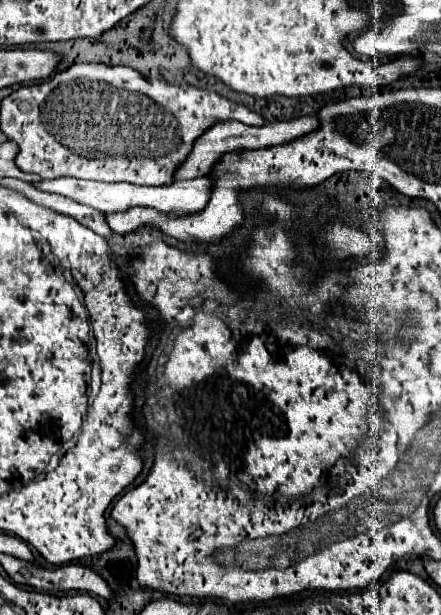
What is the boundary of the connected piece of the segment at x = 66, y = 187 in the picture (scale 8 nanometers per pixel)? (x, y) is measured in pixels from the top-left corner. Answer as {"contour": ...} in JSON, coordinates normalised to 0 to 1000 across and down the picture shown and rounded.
{"contour":[[[134,288],[134,291],[93,291],[84,298],[70,298],[75,304],[111,314],[129,314],[143,320],[156,320],[184,333],[211,337],[234,346],[265,346],[283,343],[293,337],[320,333],[320,337],[351,337],[356,343],[370,346],[447,346],[456,343],[469,327],[474,327],[474,311],[478,311],[478,294],[469,288],[456,291],[433,291],[433,294],[392,294],[392,301],[365,301],[365,304],[338,304],[338,301],[302,301],[288,294],[270,298],[238,298],[238,294],[197,294],[197,291],[170,291],[170,288]]]}

